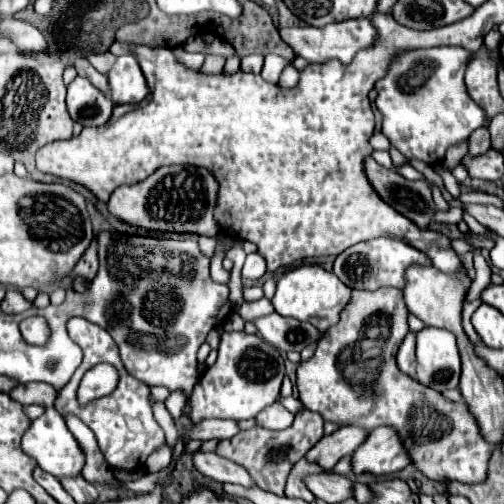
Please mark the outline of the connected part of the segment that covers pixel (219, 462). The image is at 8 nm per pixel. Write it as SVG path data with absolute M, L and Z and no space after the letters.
M195 452L193 454L193 462L195 462L195 468L203 474L203 476L209 476L211 480L215 482L231 482L231 484L241 484L245 488L255 488L255 480L251 478L251 474L231 462L231 460L225 460L221 456L217 456L215 452Z

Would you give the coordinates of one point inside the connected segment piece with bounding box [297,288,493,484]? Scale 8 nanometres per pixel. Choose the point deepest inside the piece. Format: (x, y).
(349, 379)

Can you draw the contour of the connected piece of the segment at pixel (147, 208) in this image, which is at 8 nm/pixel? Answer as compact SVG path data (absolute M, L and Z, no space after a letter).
M171 164L161 166L143 182L119 186L109 198L109 212L129 224L143 228L193 232L215 238L219 232L219 224L215 220L217 192L219 182L207 168L193 164Z

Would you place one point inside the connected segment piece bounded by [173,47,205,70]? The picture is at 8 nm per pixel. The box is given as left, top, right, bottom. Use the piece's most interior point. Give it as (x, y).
(192, 60)

